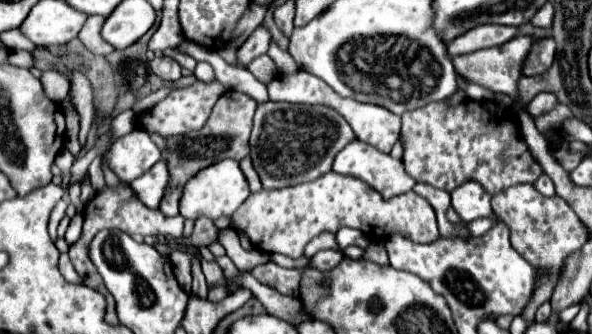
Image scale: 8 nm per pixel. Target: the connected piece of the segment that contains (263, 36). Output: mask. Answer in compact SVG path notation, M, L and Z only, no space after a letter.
M258 26L256 32L250 34L250 38L236 50L236 66L246 68L246 64L250 64L250 60L254 60L260 54L266 54L270 40L272 40L272 36L270 36L268 28Z

